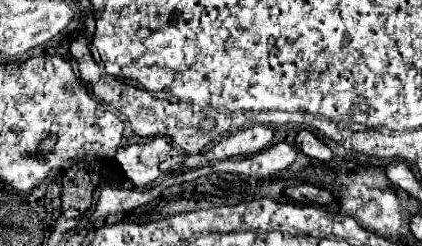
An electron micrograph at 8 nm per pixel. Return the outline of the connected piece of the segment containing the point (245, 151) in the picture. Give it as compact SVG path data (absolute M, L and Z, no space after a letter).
M254 125L248 129L238 131L236 135L222 139L218 145L214 145L204 159L206 161L220 161L220 159L236 159L236 157L248 157L254 153L260 153L266 149L274 139L272 129L264 125Z

